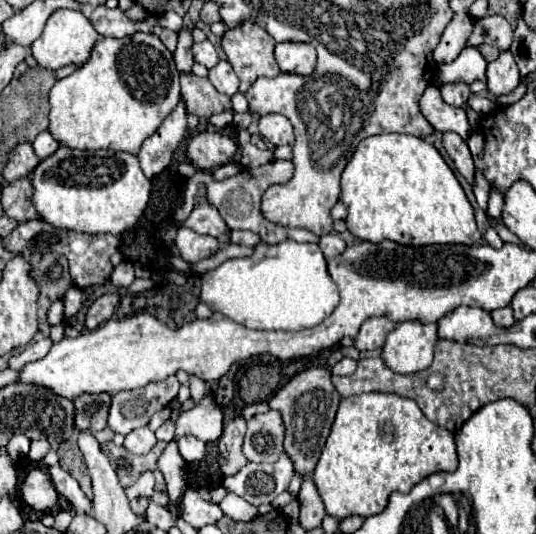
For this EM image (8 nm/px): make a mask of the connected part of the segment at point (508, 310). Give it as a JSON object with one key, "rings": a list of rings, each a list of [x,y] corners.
{"rings":[[[504,307],[504,309],[494,309],[490,313],[492,321],[496,327],[510,327],[514,323],[514,317],[512,317],[512,307]]]}

